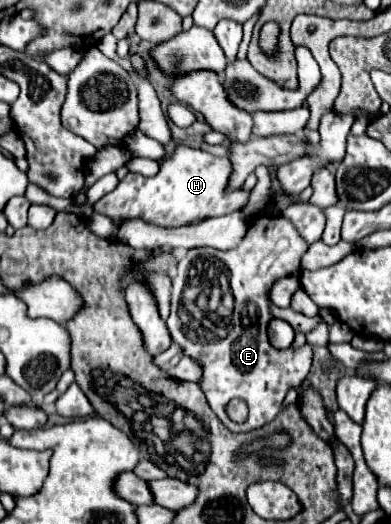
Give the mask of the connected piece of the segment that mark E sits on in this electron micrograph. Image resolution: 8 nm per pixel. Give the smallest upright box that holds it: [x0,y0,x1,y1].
[167,216,312,432]

